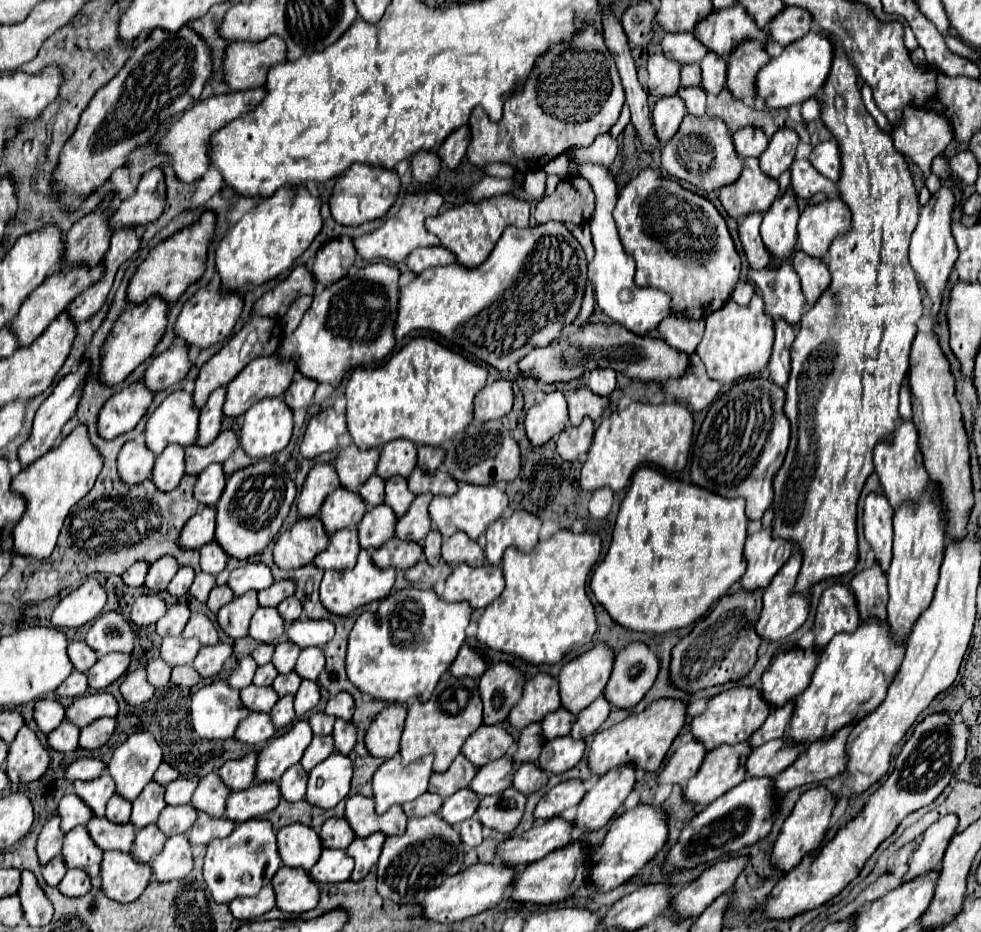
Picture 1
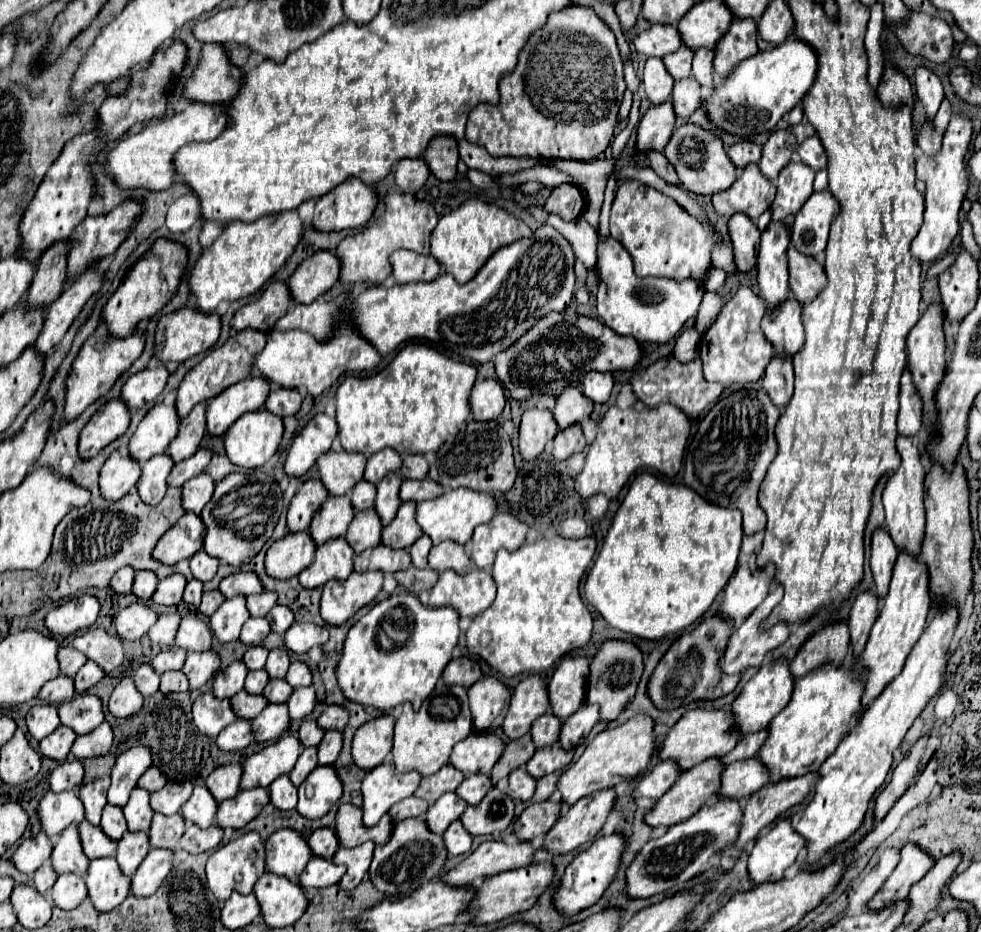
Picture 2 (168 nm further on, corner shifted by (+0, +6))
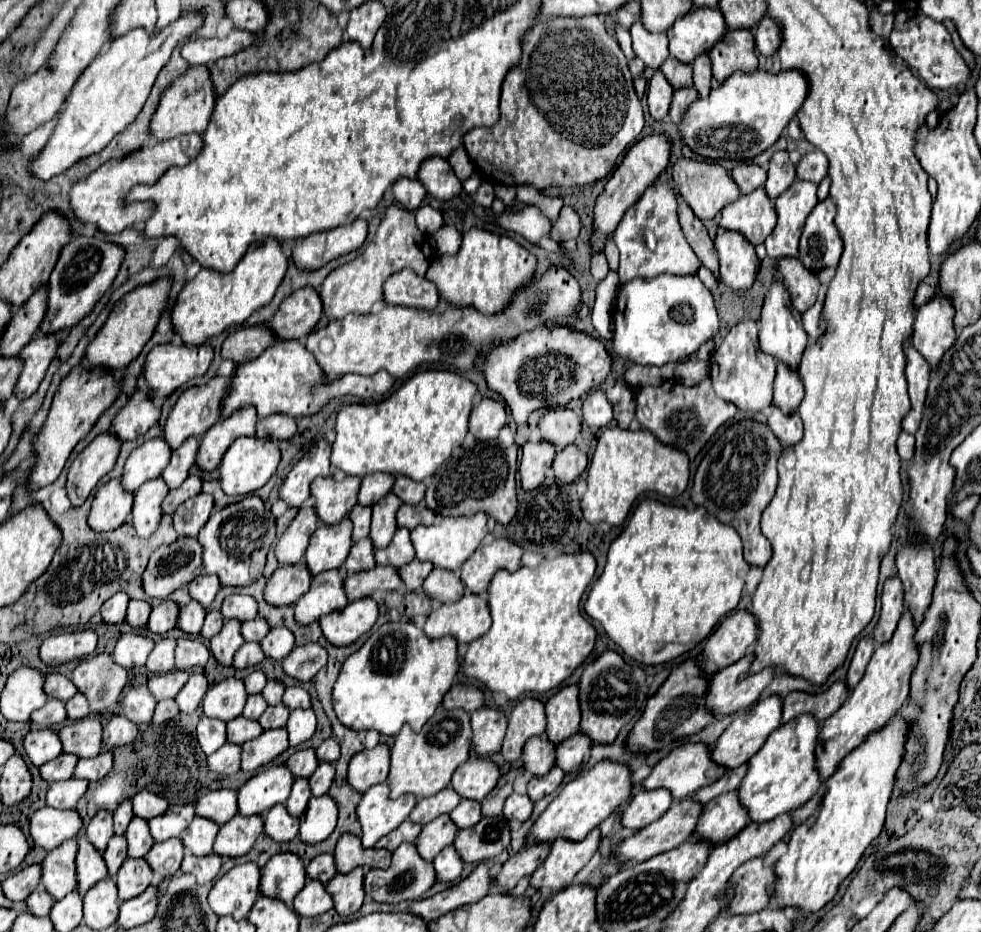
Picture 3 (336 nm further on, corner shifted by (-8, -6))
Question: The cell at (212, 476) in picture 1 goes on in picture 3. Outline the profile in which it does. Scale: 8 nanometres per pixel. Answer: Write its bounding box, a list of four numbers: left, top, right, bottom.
[173,493,213,537]

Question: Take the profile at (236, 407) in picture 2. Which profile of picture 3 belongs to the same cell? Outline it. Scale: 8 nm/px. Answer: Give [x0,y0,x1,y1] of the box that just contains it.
[197,407,257,471]

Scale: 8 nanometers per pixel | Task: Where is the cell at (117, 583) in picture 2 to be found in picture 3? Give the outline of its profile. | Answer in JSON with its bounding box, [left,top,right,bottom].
[101,591,129,625]

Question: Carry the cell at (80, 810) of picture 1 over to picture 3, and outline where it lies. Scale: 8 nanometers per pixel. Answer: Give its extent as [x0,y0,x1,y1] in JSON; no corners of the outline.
[29,807,81,849]

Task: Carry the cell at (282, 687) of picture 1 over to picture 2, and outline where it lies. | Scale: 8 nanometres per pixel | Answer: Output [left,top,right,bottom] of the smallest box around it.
[263,679,293,703]

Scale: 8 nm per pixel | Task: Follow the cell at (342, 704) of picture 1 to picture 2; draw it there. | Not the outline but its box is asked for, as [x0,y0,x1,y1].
[317,705,349,729]

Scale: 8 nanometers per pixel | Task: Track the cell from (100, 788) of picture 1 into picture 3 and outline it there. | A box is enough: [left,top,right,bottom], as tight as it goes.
[87,811,113,851]

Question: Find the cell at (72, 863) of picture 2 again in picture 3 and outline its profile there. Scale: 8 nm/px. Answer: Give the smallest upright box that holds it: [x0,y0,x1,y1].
[41,841,77,899]

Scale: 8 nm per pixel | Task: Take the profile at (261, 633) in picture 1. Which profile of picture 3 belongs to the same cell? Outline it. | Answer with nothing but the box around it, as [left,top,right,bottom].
[233,643,263,669]

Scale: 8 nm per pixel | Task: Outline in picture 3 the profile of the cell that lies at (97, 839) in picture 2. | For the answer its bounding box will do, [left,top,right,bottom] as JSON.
[77,837,107,893]

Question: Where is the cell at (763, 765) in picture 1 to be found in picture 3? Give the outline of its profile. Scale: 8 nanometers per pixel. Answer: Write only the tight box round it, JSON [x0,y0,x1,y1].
[693,791,749,845]

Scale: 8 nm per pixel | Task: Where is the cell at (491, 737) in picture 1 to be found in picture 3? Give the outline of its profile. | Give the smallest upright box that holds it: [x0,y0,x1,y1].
[451,757,499,801]

